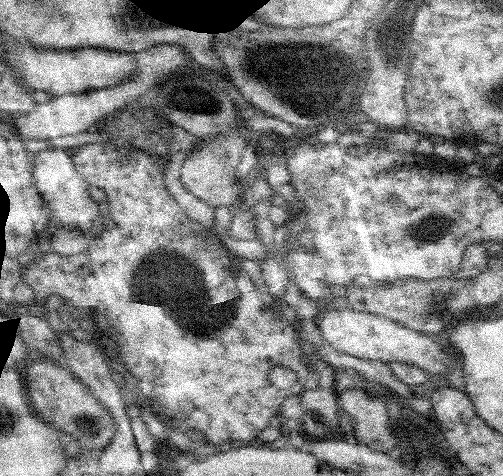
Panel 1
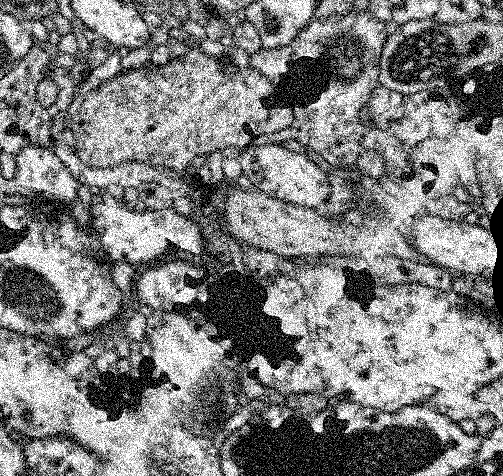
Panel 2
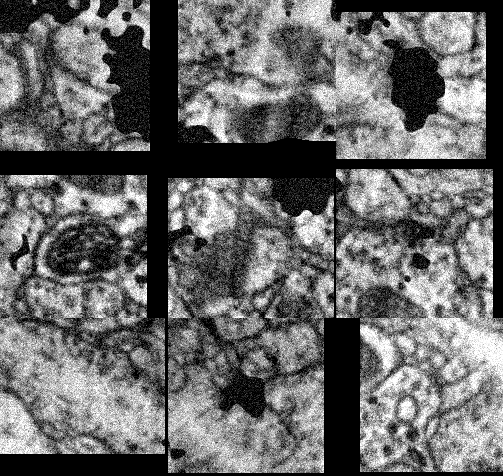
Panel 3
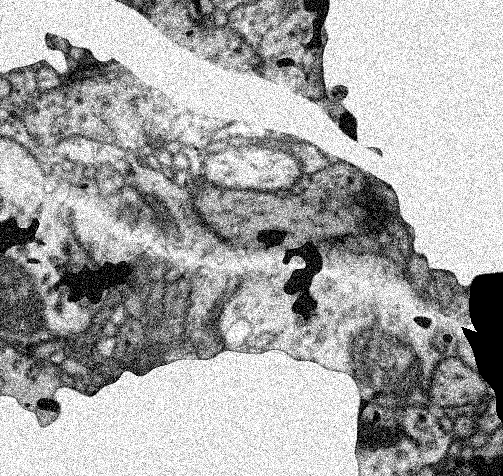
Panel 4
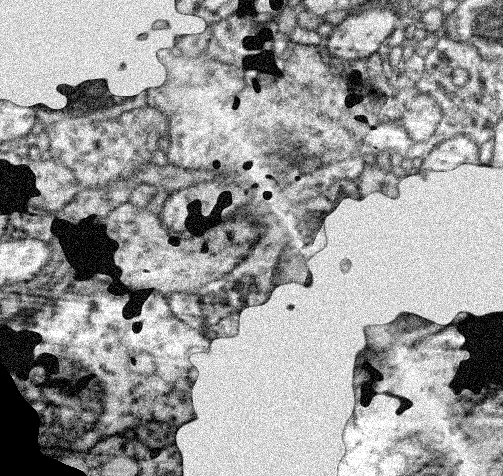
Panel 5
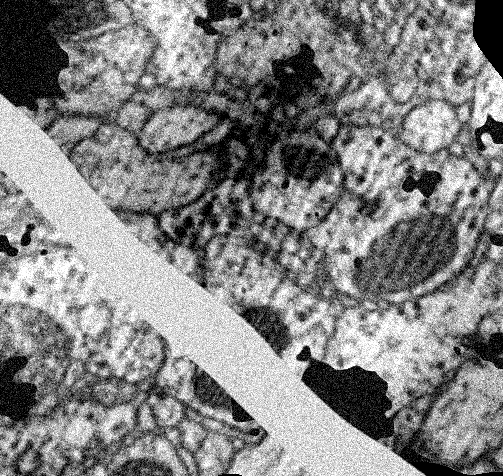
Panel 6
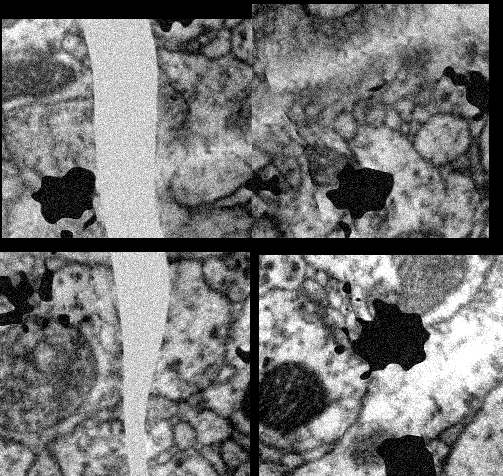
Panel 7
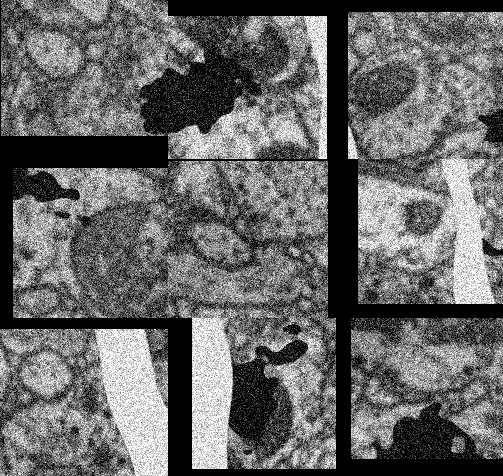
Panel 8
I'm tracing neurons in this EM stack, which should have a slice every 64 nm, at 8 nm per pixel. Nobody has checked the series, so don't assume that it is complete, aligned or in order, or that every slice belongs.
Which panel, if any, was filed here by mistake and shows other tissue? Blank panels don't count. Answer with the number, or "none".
1

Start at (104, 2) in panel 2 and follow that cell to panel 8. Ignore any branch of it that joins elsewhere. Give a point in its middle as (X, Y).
(55, 53)

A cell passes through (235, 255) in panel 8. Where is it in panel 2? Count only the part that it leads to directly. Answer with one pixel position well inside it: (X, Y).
(286, 176)

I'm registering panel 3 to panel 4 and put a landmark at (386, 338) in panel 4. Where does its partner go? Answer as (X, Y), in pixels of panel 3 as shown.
(296, 20)

